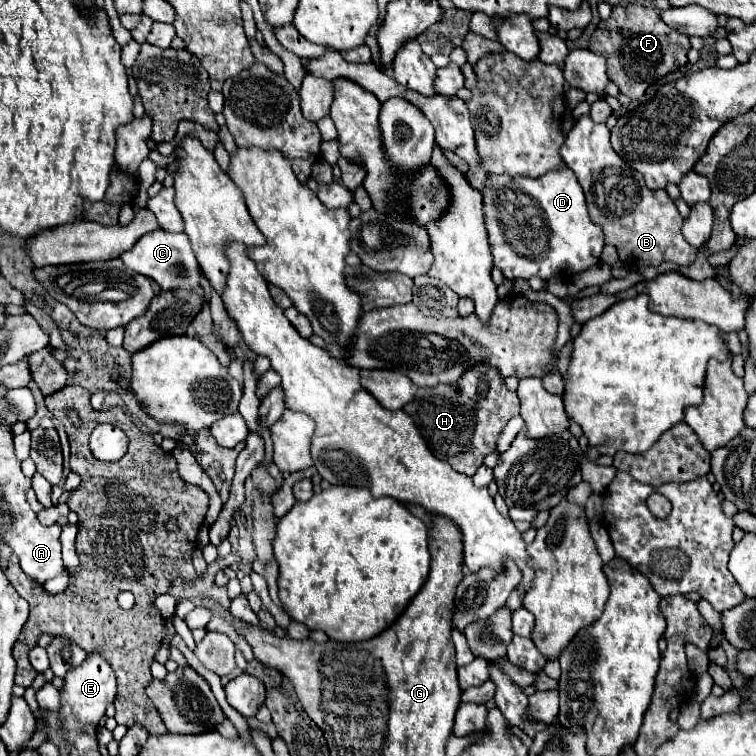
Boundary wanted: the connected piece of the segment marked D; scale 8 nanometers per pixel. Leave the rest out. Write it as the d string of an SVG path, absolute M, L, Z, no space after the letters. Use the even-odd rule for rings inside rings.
M570 168L552 170L540 178L488 176L484 218L494 266L510 280L532 276L548 280L558 274L584 272L600 262L604 248L602 228L590 220L582 186Z

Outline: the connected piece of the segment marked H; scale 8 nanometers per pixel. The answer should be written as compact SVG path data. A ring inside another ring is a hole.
M472 368L458 382L434 388L420 388L414 402L404 412L414 420L432 454L448 462L454 470L472 476L486 454L496 452L496 442L506 422L520 412L516 392L506 390L496 368Z

